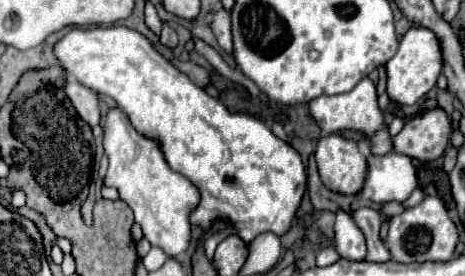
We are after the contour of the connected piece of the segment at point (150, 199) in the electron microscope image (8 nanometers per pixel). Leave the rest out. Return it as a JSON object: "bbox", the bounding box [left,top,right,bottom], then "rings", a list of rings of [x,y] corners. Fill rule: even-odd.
{"bbox":[104,107,200,257],"rings":[[[120,107],[108,109],[104,117],[104,151],[110,163],[104,185],[118,189],[120,199],[134,211],[136,223],[142,227],[150,245],[160,247],[170,257],[184,253],[190,243],[188,215],[200,201],[198,189],[184,175],[168,167],[160,143],[138,133]]]}

